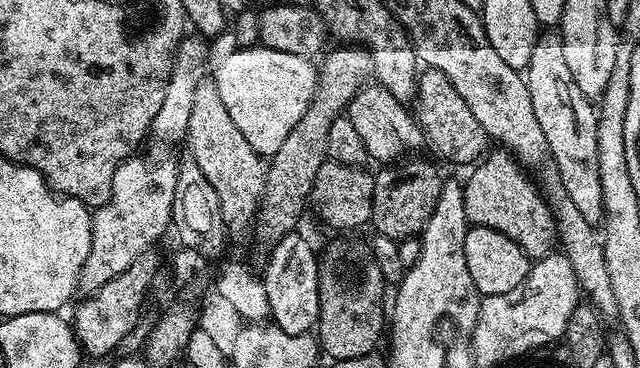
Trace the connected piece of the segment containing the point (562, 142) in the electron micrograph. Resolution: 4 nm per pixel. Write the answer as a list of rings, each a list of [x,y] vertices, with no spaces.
[[[542,35],[531,50],[529,67],[524,73],[525,84],[531,94],[531,106],[535,109],[535,122],[539,122],[549,143],[553,160],[557,163],[559,178],[567,186],[567,194],[583,218],[595,226],[602,223],[603,188],[599,186],[597,165],[597,113],[591,100],[584,96],[575,84],[571,71],[563,58],[560,35]]]

